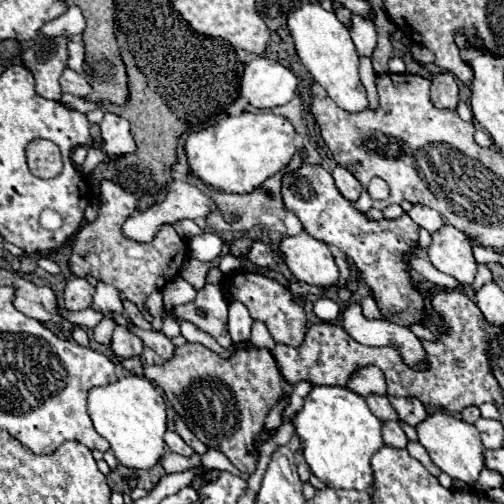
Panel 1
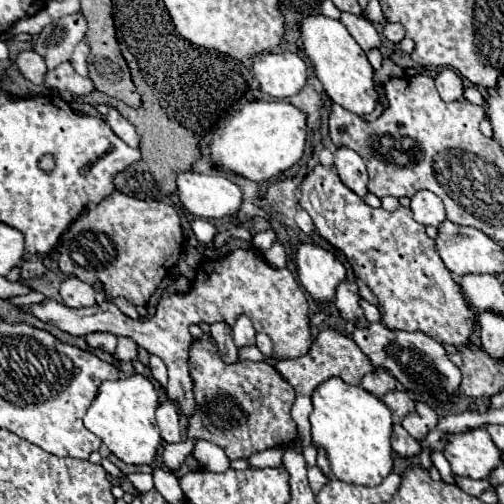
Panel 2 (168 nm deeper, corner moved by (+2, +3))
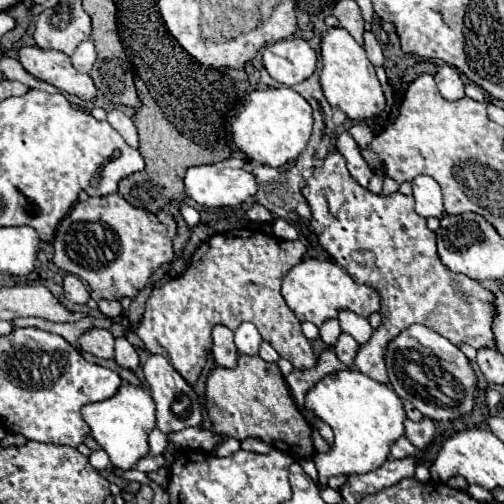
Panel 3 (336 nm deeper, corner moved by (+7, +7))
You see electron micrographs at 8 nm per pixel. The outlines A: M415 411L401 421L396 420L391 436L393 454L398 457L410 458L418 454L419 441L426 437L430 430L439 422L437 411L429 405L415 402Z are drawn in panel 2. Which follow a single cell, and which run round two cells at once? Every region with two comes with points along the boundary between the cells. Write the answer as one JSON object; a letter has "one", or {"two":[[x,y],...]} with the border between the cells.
{"A":{"two":[[400,421],[401,426],[418,442]]}}

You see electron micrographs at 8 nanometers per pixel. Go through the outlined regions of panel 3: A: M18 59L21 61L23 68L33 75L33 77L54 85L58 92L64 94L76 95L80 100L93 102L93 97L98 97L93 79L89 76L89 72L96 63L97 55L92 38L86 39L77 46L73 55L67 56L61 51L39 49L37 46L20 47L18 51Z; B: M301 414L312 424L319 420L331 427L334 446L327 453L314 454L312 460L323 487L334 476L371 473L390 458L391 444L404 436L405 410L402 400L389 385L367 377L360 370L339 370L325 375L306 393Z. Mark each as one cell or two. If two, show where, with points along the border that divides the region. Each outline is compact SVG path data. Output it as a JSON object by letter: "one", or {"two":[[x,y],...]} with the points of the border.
{"A":{"two":[[70,56],[70,62],[80,72],[88,74]]},"B":"one"}

